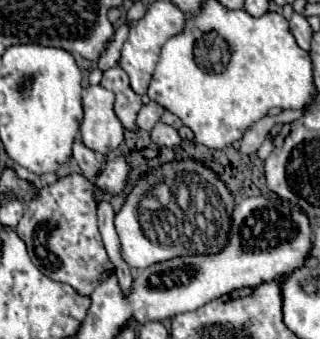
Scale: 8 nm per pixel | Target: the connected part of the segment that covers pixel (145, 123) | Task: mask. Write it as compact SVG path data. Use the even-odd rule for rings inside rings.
M147 103L147 105L143 105L141 107L141 111L139 111L139 115L137 115L137 125L139 125L139 129L143 129L143 131L151 131L153 127L155 127L155 123L161 119L161 115L163 115L163 107L161 105L157 105L157 103Z

